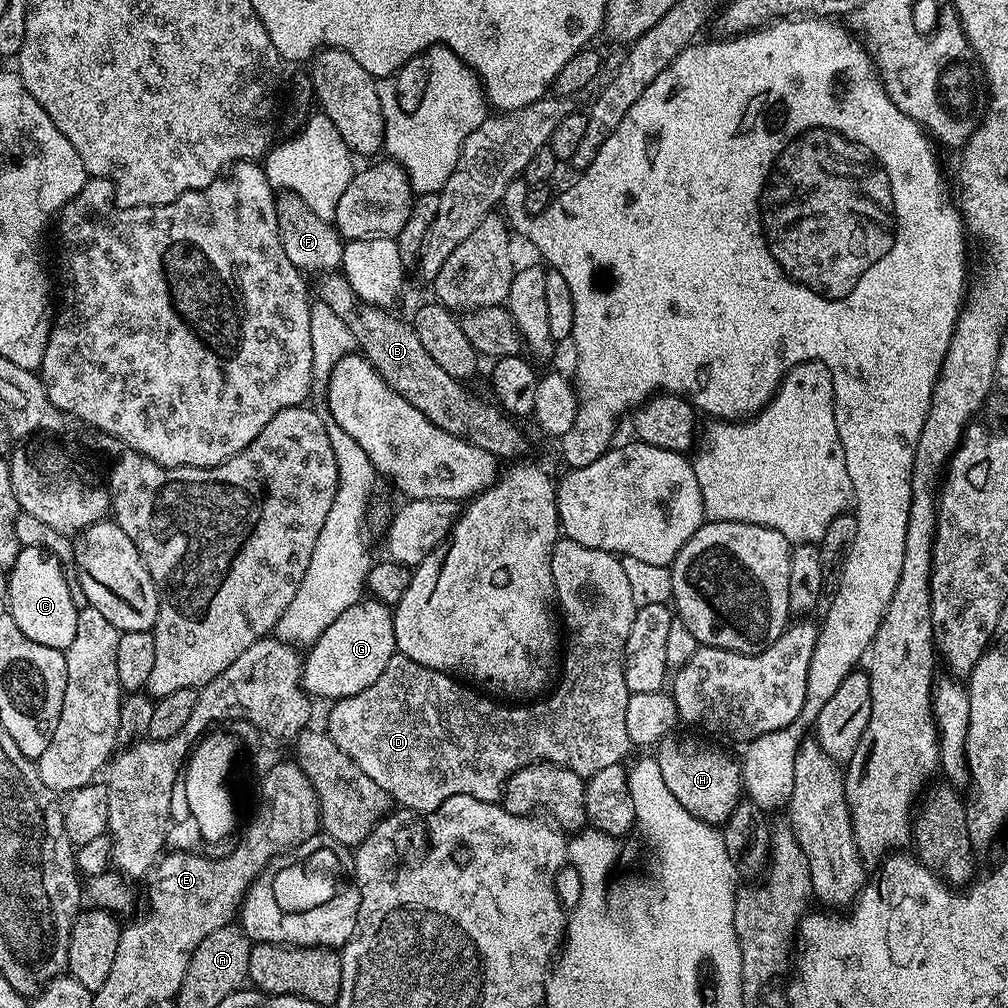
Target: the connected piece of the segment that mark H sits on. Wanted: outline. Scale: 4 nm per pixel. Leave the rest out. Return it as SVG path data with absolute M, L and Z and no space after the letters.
M672 735L662 736L654 752L663 782L690 814L707 824L722 826L742 798L741 763L714 744L703 744L692 736Z

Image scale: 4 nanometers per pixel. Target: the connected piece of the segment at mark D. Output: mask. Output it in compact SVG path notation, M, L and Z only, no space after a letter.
M560 538L552 546L552 577L554 578L554 586L558 597L558 608L562 613L562 624L563 627L564 624L568 627L568 636L566 632L560 675L555 685L555 688L557 688L556 690L553 689L553 692L546 698L549 698L546 702L538 700L533 704L509 704L510 706L504 706L502 704L505 703L497 702L495 699L465 686L457 677L449 673L427 668L410 658L397 654L390 658L390 662L386 662L386 670L382 670L382 675L378 677L378 682L374 682L374 686L366 686L366 690L362 690L350 698L337 700L329 707L332 709L328 712L328 725L326 725L328 737L338 746L338 750L346 750L346 754L350 754L350 758L354 762L358 762L358 766L362 766L362 771L370 774L370 778L374 778L374 782L378 782L378 786L382 786L382 790L386 790L401 809L421 814L433 812L438 806L442 806L442 802L446 802L446 798L458 794L466 794L489 802L499 801L508 779L519 768L534 763L566 766L567 769L574 770L576 774L587 780L599 770L621 763L627 752L631 751L632 745L629 742L629 734L626 733L625 722L626 703L629 702L631 692L625 682L624 644L628 640L628 631L632 625L634 612L630 607L629 600L631 594L630 583L623 570L621 557L611 552L604 552L602 549L587 548L567 538Z

